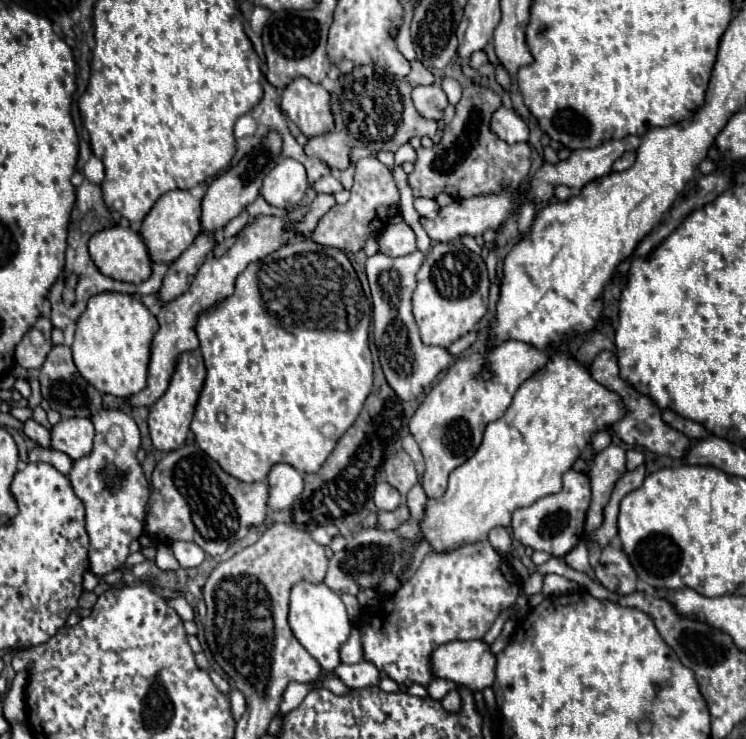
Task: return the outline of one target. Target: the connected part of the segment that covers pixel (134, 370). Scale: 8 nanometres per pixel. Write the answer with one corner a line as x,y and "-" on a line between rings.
99,293
91,297
87,309
77,321
73,341
73,361
83,379
99,393
115,397
129,397
145,389
151,339
157,333
159,323
155,315
133,295
123,293

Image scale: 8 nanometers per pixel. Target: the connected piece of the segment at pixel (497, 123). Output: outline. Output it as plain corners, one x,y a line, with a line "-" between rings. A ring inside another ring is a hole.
499,107
493,117
491,117
491,131
507,141
507,143
519,143
519,141
527,141
529,137
529,129
525,125
525,121
511,109

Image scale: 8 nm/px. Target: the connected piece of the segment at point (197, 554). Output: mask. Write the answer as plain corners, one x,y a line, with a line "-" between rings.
173,541
173,543
171,543
171,549
173,549
179,565
185,567
185,569
197,567
197,565
201,565
201,561
205,559
203,549
199,549
199,545
191,545
191,543
187,543
187,541

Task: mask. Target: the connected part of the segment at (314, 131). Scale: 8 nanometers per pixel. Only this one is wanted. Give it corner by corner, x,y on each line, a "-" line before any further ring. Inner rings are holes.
305,77
293,79
283,89
279,107
305,137
317,137
333,131
329,93

